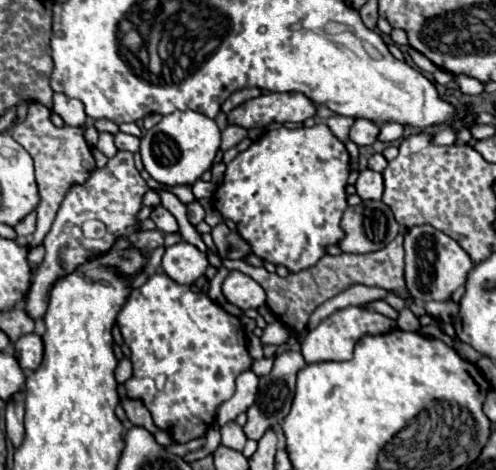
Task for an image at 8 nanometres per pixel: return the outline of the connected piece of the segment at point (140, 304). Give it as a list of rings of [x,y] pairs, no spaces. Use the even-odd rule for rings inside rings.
[[[158,272],[150,276],[142,288],[130,292],[126,304],[118,312],[116,322],[120,326],[124,342],[130,348],[132,360],[132,376],[124,382],[128,398],[142,400],[142,404],[152,414],[156,428],[168,432],[174,446],[186,444],[196,438],[204,438],[208,426],[216,422],[218,406],[234,394],[236,376],[250,370],[252,366],[240,320],[228,314],[216,302],[212,302],[208,294],[192,292],[190,286],[176,284],[172,278]],[[158,374],[166,376],[162,390],[158,390],[154,382]]]

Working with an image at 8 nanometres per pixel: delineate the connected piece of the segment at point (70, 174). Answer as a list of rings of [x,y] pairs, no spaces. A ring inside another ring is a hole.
[[[38,102],[30,104],[26,118],[22,122],[18,122],[10,134],[18,144],[22,144],[26,148],[26,152],[34,160],[34,176],[36,176],[36,184],[38,184],[40,204],[36,208],[38,224],[36,224],[34,234],[28,238],[28,244],[32,248],[36,248],[44,242],[44,236],[48,234],[48,230],[52,226],[52,220],[60,208],[60,202],[64,200],[64,194],[68,192],[68,186],[72,186],[76,182],[84,182],[84,178],[88,178],[88,174],[96,168],[96,162],[90,154],[90,146],[84,142],[84,128],[72,128],[72,126],[56,128],[50,122],[48,108]]]

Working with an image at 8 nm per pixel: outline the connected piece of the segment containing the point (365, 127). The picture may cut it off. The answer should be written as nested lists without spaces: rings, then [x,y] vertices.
[[[356,120],[350,128],[350,140],[356,146],[370,146],[376,142],[376,134],[378,134],[378,126],[374,122],[364,122],[364,120]]]

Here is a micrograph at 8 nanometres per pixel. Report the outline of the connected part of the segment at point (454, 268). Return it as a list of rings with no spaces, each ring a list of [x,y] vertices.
[[[412,226],[404,236],[406,250],[406,286],[410,294],[420,302],[430,300],[450,300],[452,292],[466,282],[468,272],[474,268],[462,246],[448,238],[434,226]]]

